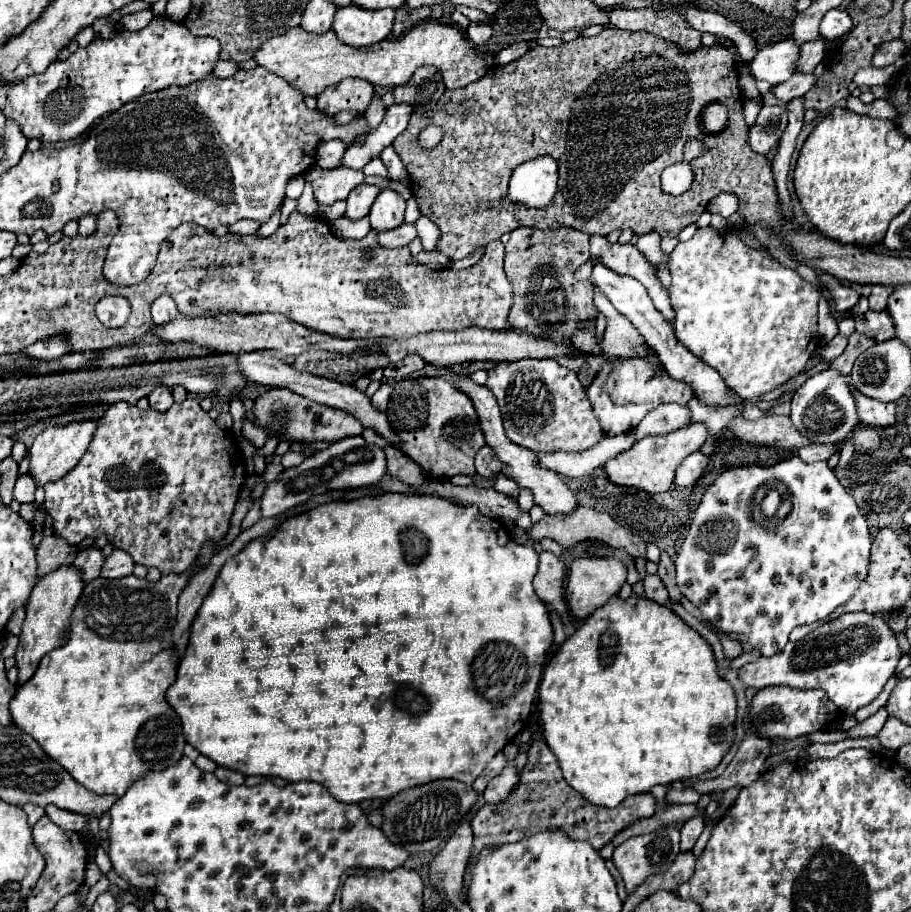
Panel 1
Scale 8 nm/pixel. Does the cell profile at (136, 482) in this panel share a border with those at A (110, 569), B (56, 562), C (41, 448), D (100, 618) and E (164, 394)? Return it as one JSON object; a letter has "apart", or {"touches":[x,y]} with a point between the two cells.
{"A":{"touches":[127,554]},"B":{"touches":[65,540]},"C":{"touches":[79,459]},"D":{"touches":[175,573]},"E":{"touches":[161,411]}}

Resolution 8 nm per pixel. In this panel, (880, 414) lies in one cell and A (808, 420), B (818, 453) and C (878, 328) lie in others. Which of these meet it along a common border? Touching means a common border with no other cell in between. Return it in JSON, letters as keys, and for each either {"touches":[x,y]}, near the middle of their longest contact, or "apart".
{"A":{"touches":[857,408]},"B":"apart","C":"apart"}

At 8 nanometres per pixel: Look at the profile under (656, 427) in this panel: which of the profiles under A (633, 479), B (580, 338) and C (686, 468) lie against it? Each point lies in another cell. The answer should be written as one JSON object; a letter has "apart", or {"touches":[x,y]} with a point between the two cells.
{"A":{"touches":[663,433]},"B":"apart","C":"apart"}

